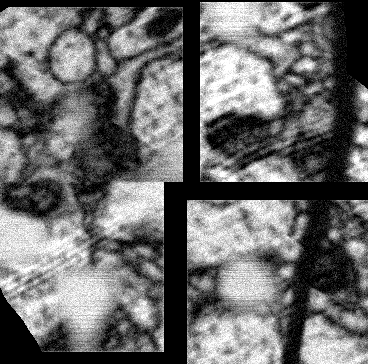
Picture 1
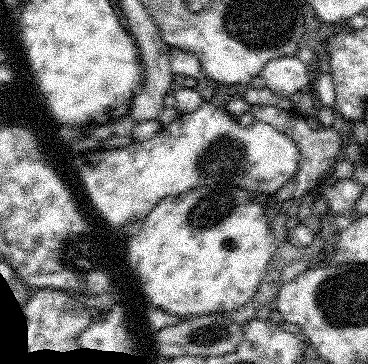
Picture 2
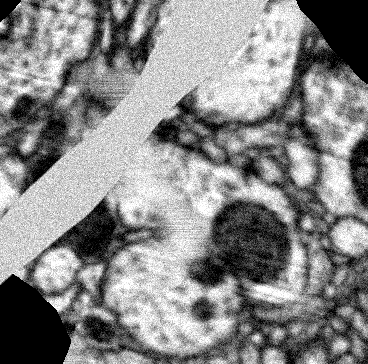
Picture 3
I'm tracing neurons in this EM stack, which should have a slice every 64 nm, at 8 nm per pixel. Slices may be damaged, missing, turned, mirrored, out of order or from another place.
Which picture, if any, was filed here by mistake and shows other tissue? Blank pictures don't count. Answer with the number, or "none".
none

